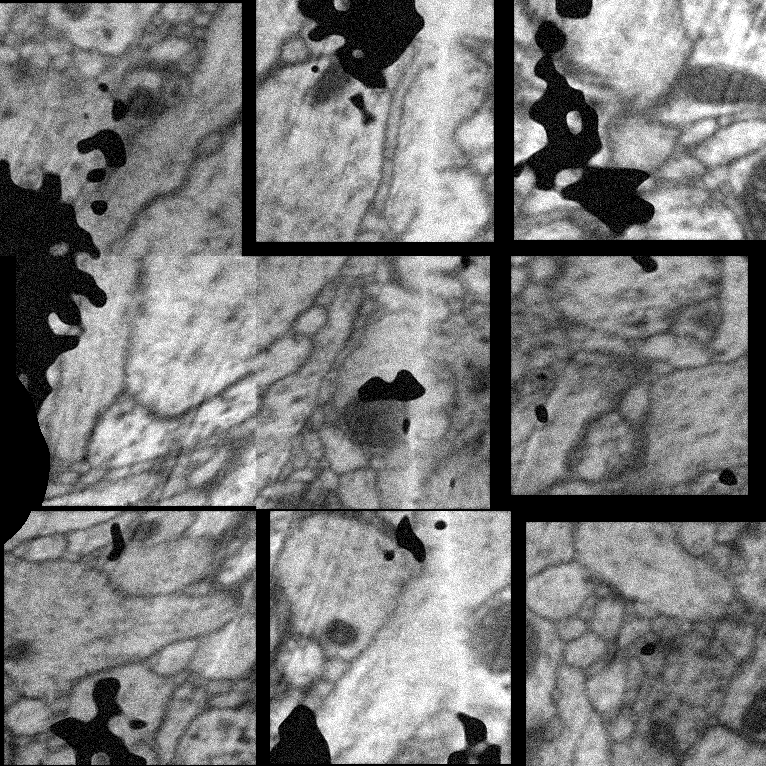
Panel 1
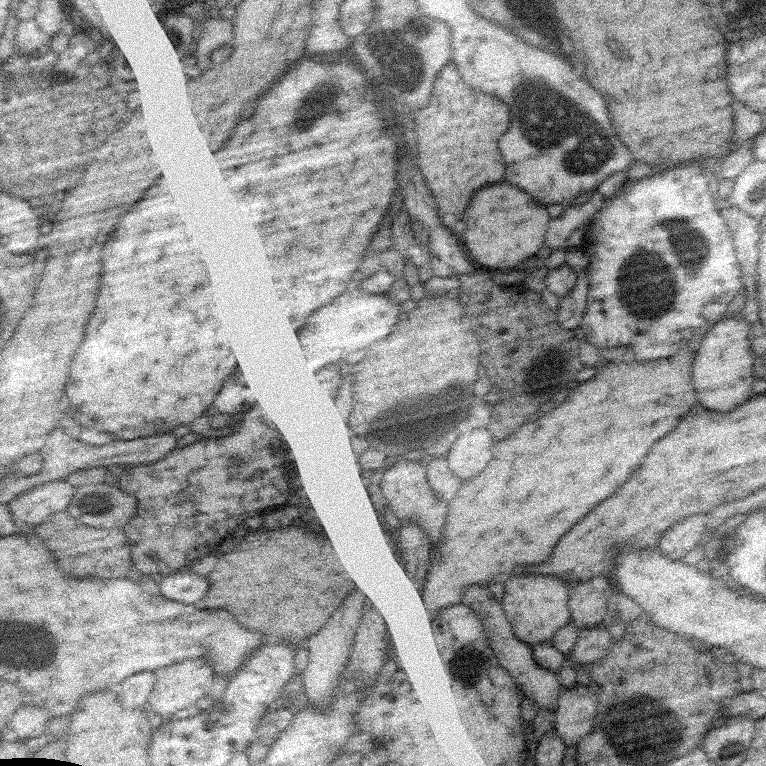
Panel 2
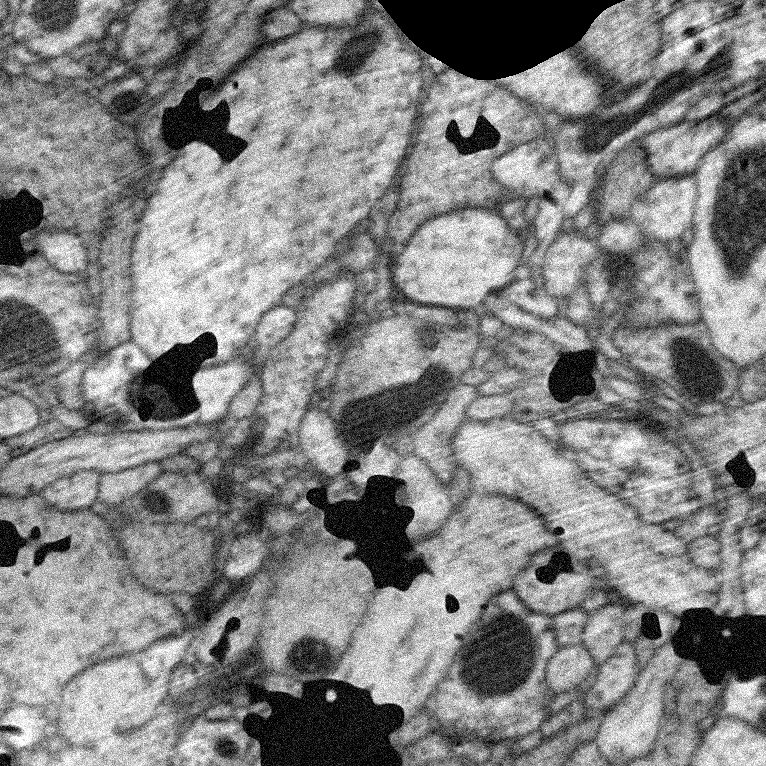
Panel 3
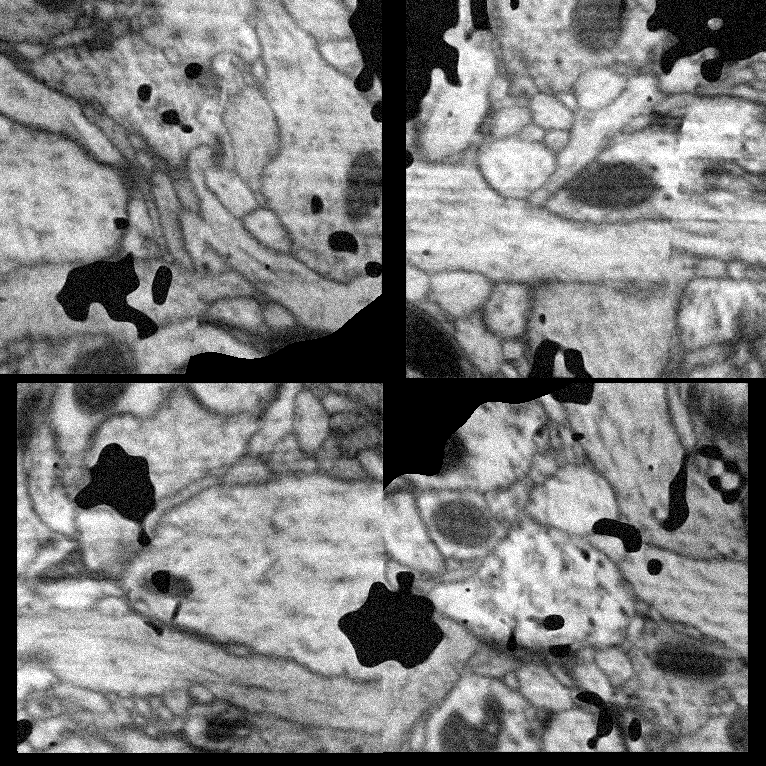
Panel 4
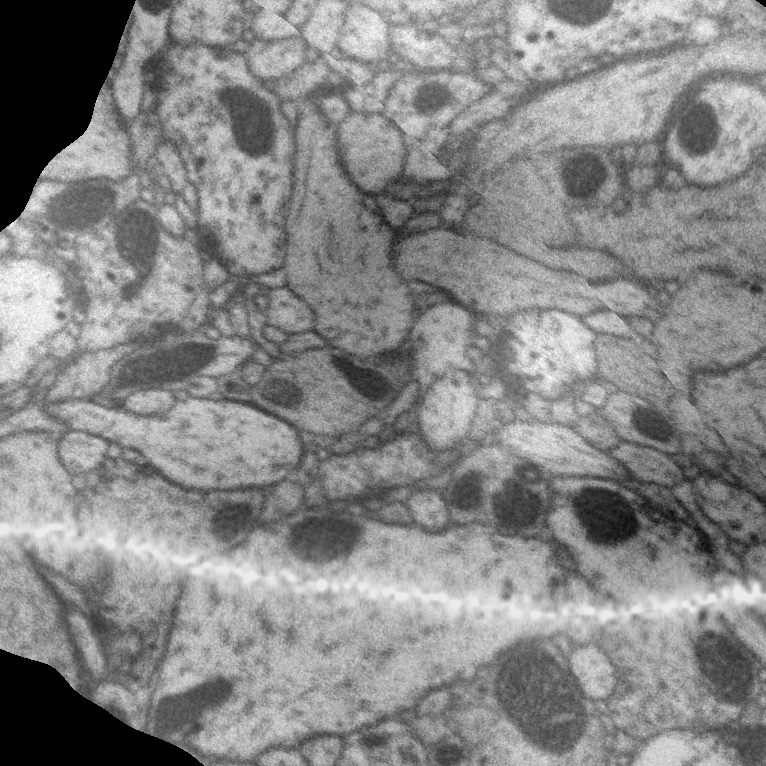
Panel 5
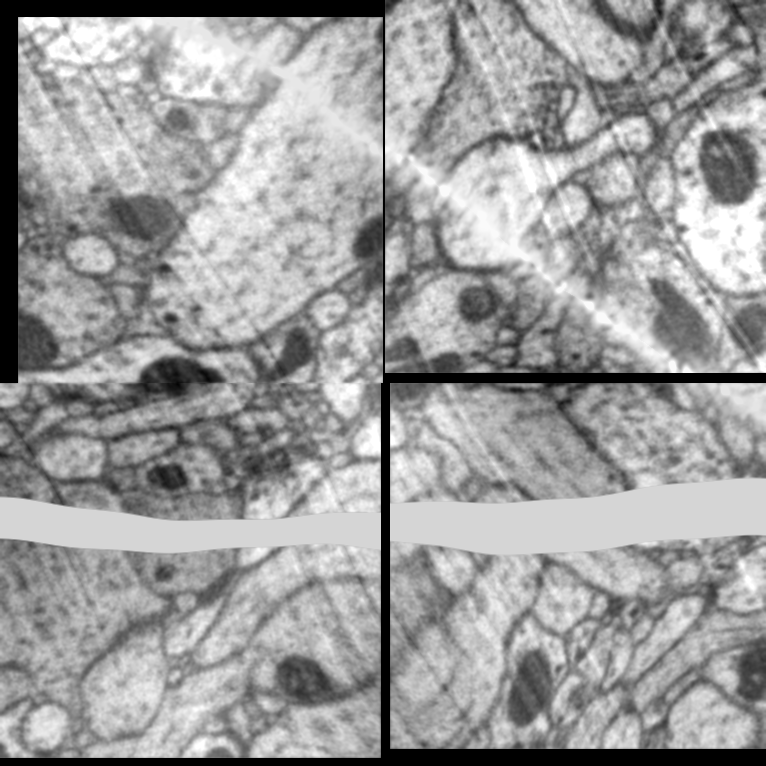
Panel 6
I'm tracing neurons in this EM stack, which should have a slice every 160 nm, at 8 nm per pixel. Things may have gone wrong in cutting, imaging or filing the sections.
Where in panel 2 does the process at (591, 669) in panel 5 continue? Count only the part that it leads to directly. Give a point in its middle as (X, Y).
(13, 224)

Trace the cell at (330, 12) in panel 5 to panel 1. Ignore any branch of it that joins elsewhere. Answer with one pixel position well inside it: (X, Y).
(605, 691)

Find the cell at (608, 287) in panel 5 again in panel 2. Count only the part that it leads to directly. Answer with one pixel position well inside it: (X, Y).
(134, 693)

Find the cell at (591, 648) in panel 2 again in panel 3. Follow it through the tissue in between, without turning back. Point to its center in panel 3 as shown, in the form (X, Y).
(569, 668)

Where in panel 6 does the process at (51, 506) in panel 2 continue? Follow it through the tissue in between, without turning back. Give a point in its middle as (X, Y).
(133, 450)

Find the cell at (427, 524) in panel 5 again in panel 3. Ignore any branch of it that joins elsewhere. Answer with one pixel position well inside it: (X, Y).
(276, 325)

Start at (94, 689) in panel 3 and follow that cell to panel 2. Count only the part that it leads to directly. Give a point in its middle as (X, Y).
(108, 747)

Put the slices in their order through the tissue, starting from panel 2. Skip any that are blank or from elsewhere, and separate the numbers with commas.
2, 4, 1, 3, 6, 5

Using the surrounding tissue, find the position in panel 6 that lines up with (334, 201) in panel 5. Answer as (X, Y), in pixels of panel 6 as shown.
(555, 479)

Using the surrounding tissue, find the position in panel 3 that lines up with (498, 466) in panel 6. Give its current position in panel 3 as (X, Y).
(496, 492)

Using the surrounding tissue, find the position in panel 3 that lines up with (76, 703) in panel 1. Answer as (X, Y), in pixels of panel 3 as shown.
(70, 711)

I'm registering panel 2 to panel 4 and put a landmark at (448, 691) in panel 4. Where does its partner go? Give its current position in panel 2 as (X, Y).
(610, 128)

